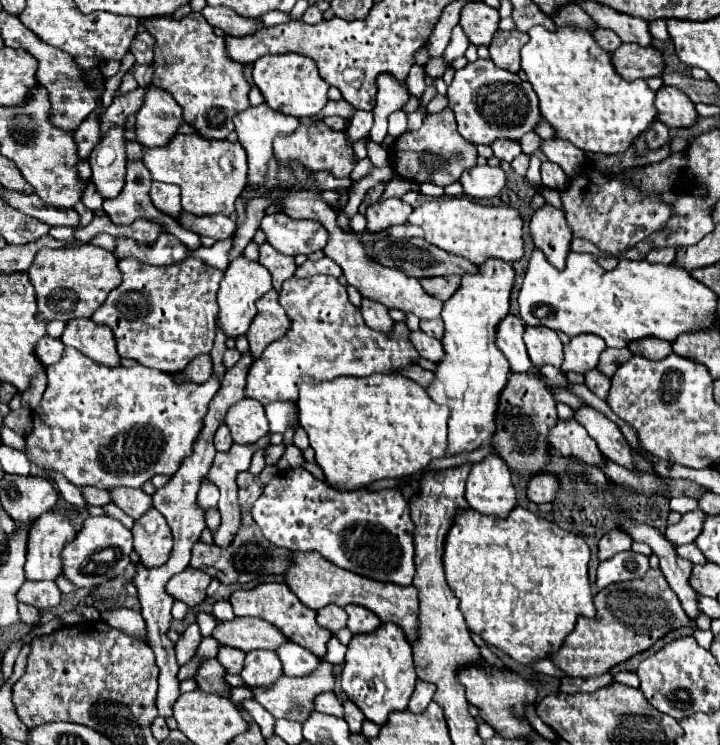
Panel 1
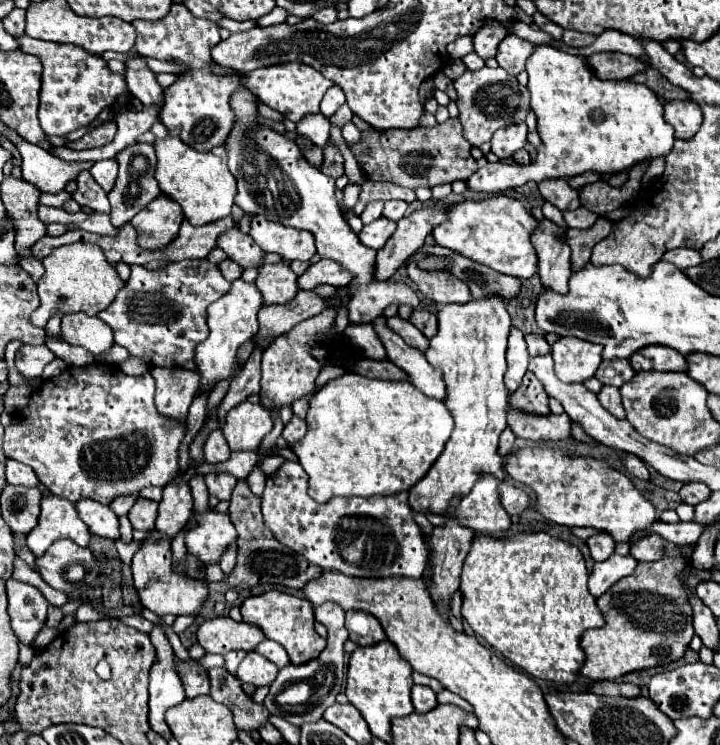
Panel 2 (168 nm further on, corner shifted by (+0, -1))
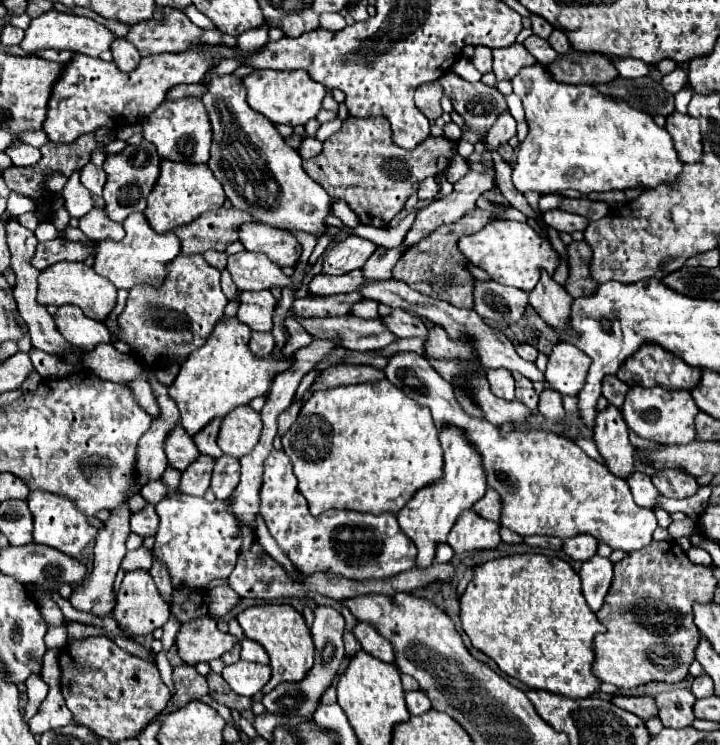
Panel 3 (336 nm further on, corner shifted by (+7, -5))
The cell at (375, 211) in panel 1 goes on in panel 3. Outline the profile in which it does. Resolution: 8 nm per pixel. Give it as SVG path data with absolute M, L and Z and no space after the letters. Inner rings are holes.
M348 235L344 241L340 241L326 253L322 271L328 275L344 275L348 271L360 269L366 263L366 259L376 251L376 247L378 245L370 239Z

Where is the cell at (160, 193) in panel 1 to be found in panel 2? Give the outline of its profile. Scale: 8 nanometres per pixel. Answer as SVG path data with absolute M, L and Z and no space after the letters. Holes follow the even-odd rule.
M159 195L149 207L139 211L131 225L137 229L137 245L147 251L165 249L179 233L181 211L175 203L169 203L165 195Z

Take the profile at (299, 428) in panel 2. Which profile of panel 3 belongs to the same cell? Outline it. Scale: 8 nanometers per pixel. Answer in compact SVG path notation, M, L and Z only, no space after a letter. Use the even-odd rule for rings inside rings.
M300 399L294 401L294 403L278 417L278 435L280 435L280 437L294 425L294 421L296 421L296 417L298 417L298 411L300 411Z

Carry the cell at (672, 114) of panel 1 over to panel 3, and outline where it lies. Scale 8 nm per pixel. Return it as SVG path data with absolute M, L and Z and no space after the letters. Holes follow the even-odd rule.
M670 113L666 117L666 129L674 139L674 147L684 163L694 163L702 155L700 123L688 113Z

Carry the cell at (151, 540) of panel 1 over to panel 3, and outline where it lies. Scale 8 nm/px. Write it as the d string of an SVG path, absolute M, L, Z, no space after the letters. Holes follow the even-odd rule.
M136 569L136 571L128 571L124 575L124 581L120 585L120 593L116 599L116 607L114 607L114 617L130 637L152 633L156 627L162 627L168 621L170 607L164 601L164 597L160 595L150 571Z

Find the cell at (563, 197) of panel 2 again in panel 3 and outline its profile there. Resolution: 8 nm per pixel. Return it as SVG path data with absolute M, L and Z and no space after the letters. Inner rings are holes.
M550 209L550 211L546 211L542 217L544 217L544 221L546 221L552 229L556 229L556 231L566 231L566 233L572 233L572 231L576 231L576 229L584 231L584 229L588 227L588 223L590 223L586 217L572 215L572 213L562 211L562 209Z

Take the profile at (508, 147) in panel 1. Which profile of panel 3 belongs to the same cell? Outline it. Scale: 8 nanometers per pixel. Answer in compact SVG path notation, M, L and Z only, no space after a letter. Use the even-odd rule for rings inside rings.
M502 113L498 117L498 121L494 123L494 127L488 131L486 135L486 145L488 145L488 151L498 151L498 147L502 143L508 143L512 137L516 135L516 121L510 113Z

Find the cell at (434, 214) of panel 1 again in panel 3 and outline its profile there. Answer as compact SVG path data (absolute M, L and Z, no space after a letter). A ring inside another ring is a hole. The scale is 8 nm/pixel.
M492 219L478 233L460 237L458 249L472 265L484 269L494 281L518 287L522 291L532 291L536 287L540 279L540 269L546 269L552 275L558 263L558 253L552 249L548 239L544 239L528 223L510 219Z

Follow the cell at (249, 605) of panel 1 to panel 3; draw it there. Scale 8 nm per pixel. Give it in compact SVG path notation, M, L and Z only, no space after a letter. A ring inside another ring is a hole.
M254 605L238 613L238 623L244 629L244 635L252 641L258 641L272 665L272 679L266 683L262 693L272 691L282 681L300 681L314 663L314 641L310 641L310 631L302 615L290 605Z

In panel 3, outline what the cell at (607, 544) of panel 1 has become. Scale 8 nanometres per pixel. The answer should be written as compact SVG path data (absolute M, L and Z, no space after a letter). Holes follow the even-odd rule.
M576 535L564 541L564 553L576 561L592 559L598 551L598 541L592 535Z

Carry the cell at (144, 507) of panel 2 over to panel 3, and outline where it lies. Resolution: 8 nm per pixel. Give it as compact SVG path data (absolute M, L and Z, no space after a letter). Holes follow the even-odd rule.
M148 503L142 511L132 513L130 529L132 529L132 533L138 533L140 537L156 535L156 531L158 531L158 515L156 515L154 505Z

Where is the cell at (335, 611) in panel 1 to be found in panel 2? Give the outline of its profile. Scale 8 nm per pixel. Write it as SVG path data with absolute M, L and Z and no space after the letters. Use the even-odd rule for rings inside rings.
M323 603L319 607L315 607L315 619L321 621L327 627L327 647L321 651L321 655L315 661L309 661L305 665L299 667L283 667L277 675L277 679L271 683L271 691L265 697L265 705L269 709L271 715L283 717L285 721L293 723L293 725L303 725L303 723L315 723L317 719L321 719L323 711L335 703L335 697L339 695L341 687L343 687L343 677L345 677L345 641L349 639L347 629L343 625L345 621L345 611L337 605L337 603ZM295 683L307 683L309 685L309 697L305 703L277 703L277 695L285 693L287 687L295 685Z

